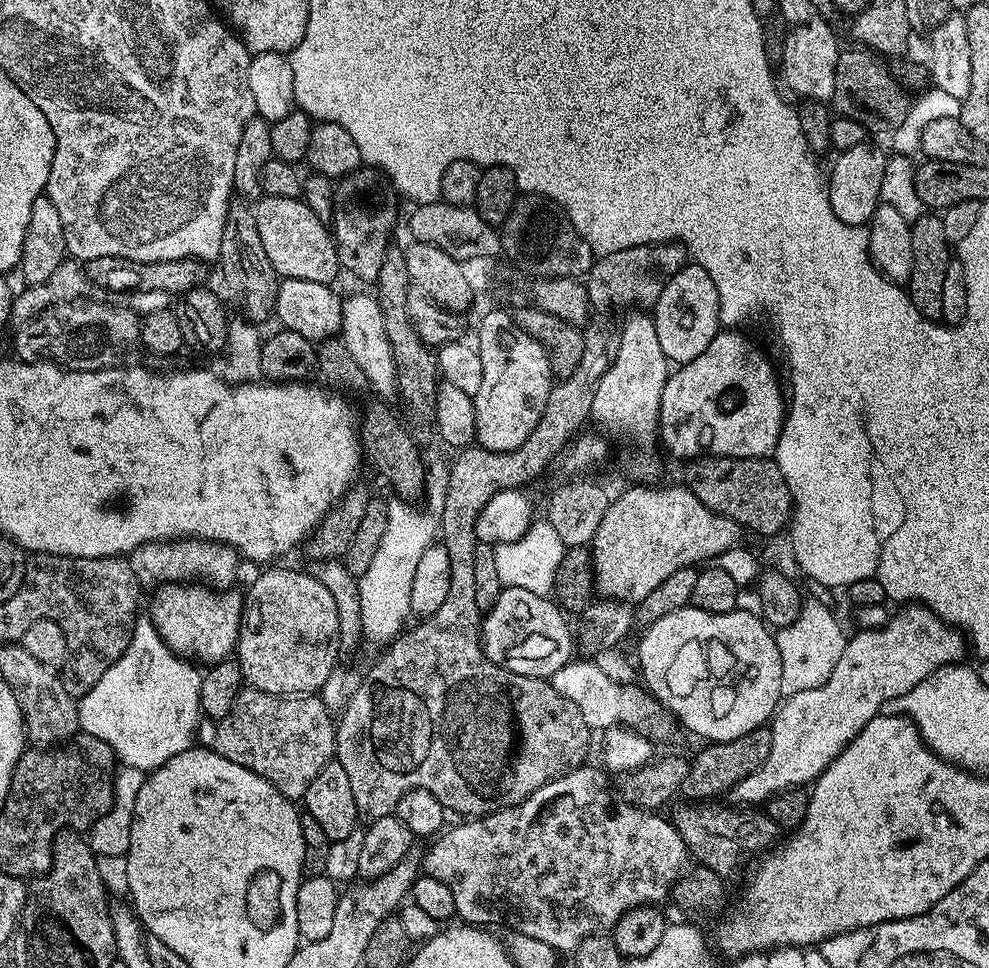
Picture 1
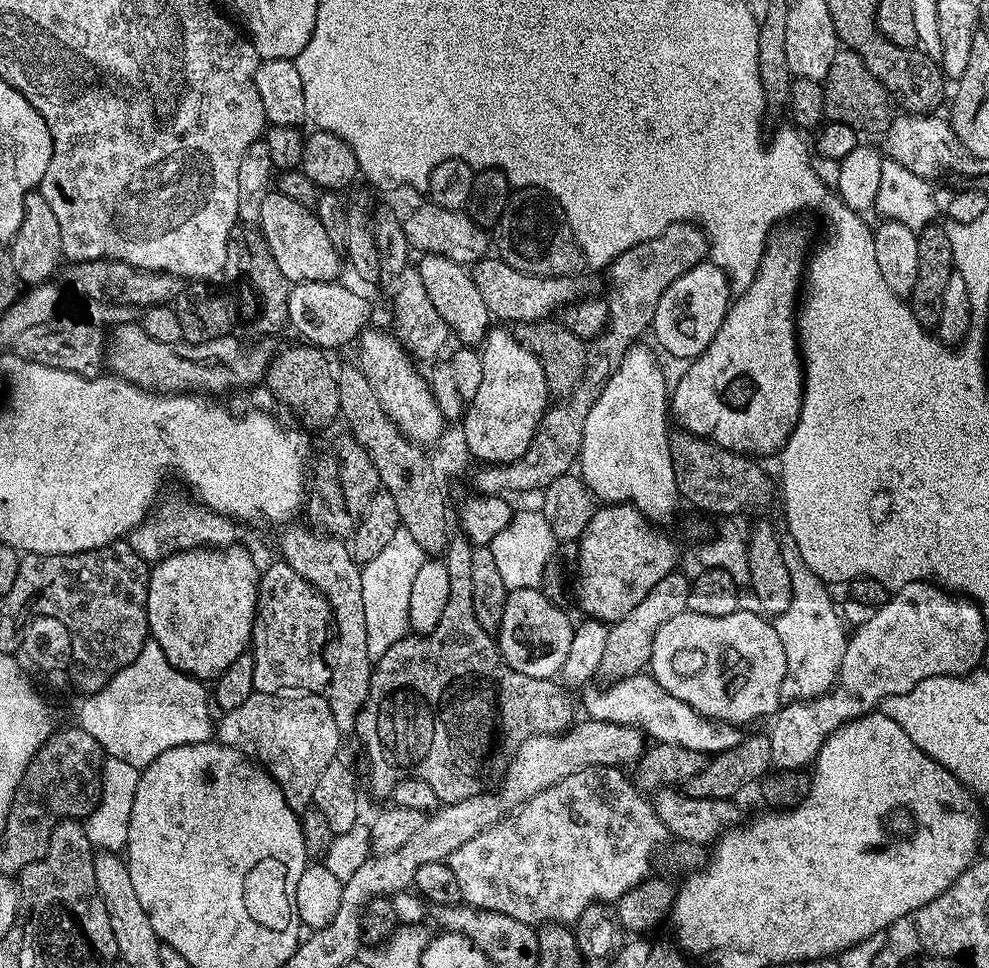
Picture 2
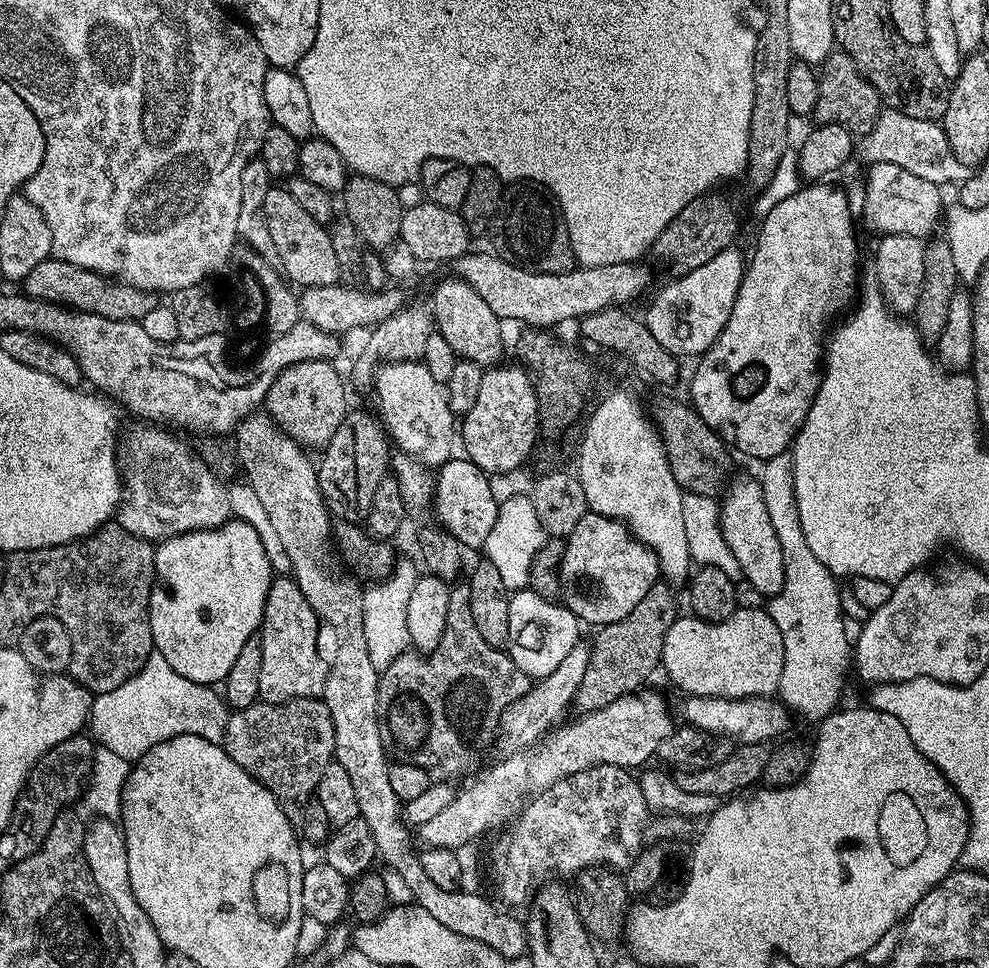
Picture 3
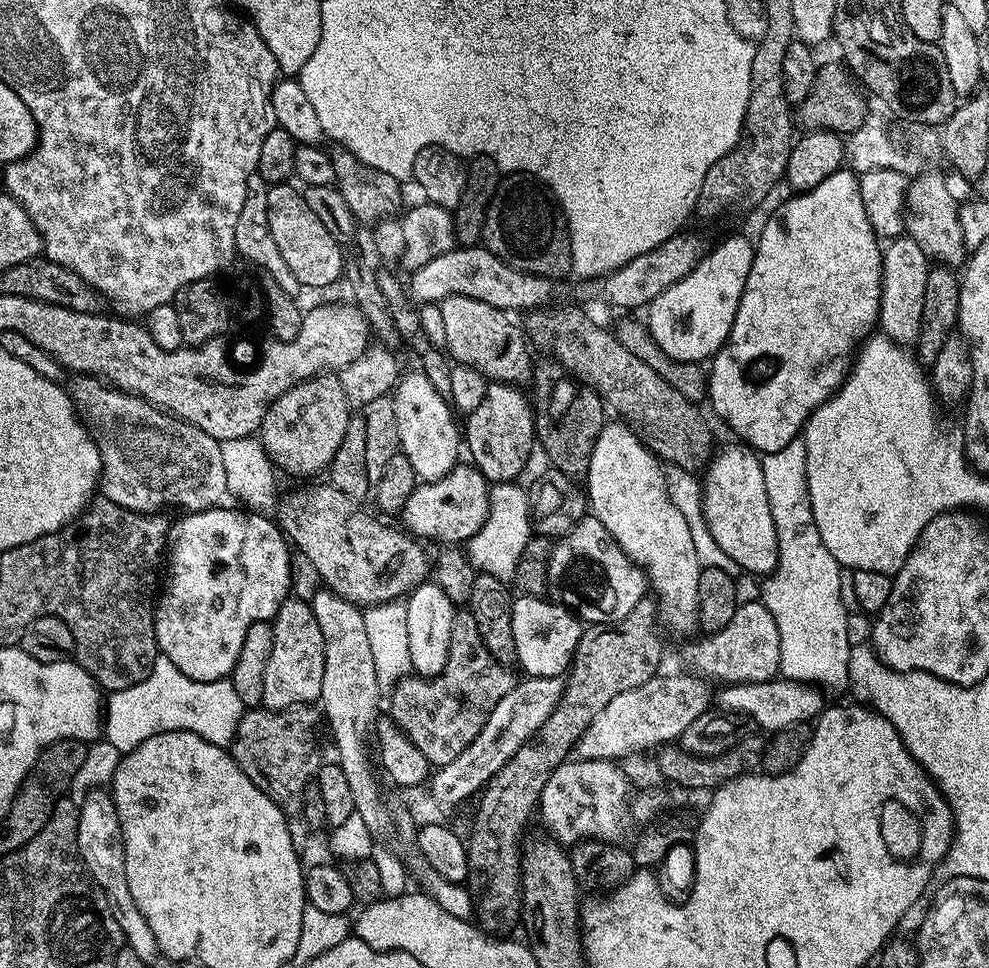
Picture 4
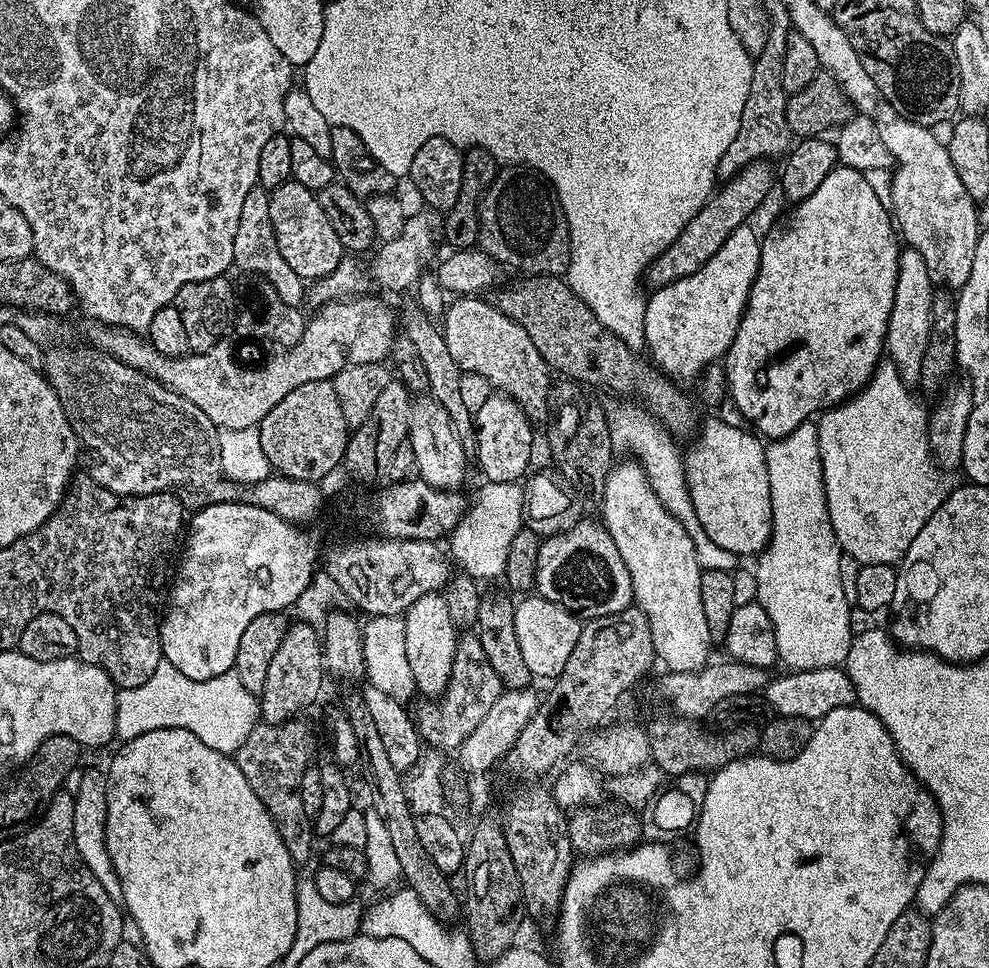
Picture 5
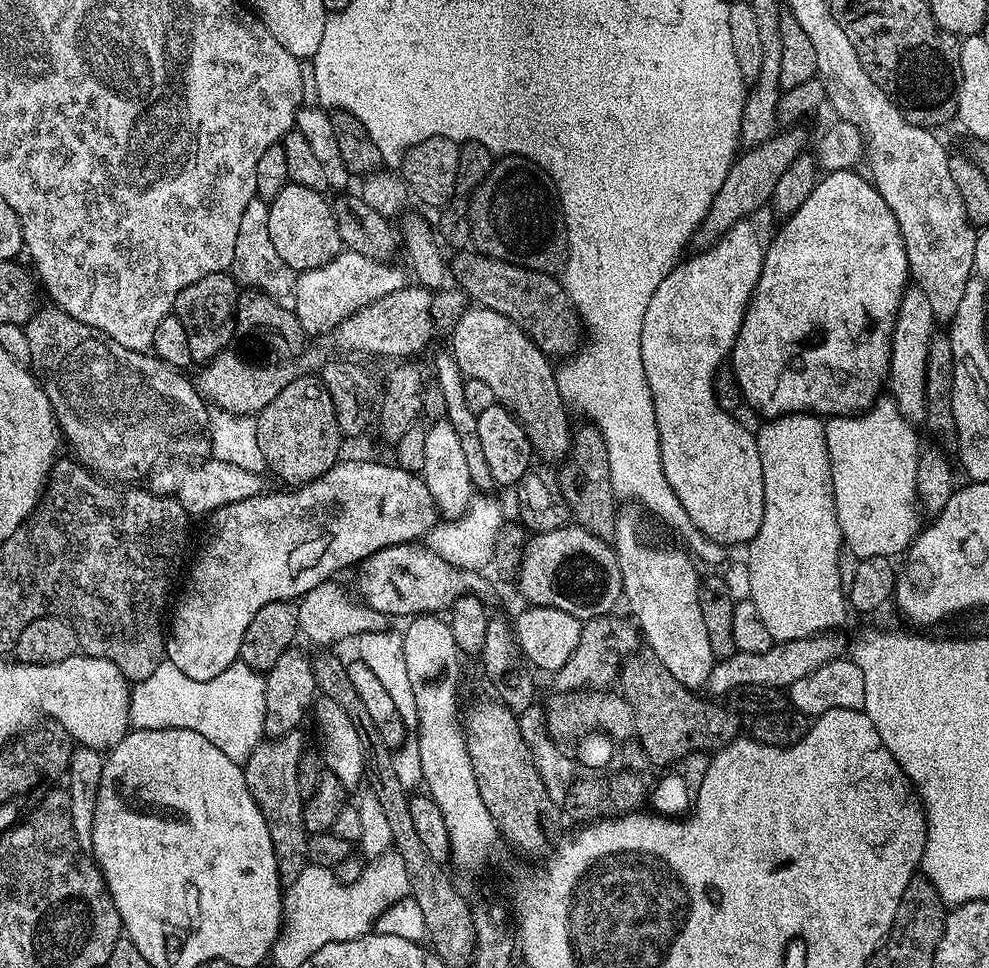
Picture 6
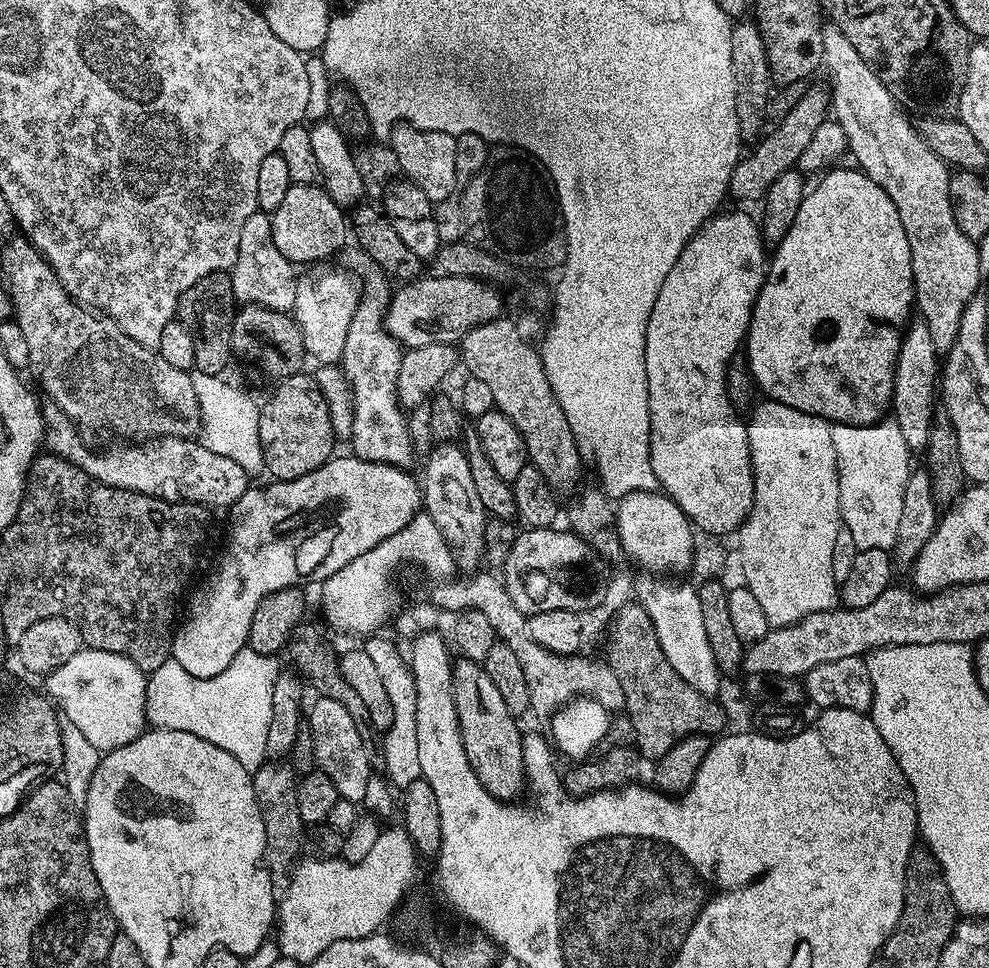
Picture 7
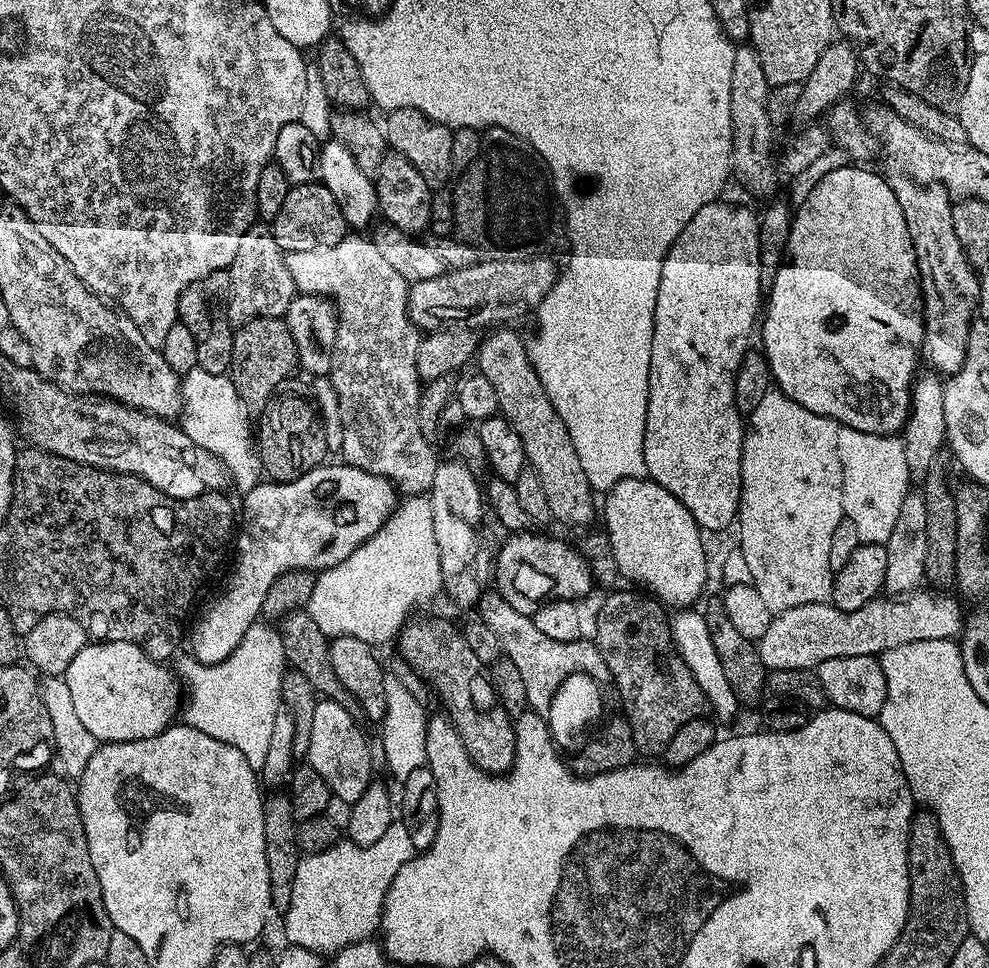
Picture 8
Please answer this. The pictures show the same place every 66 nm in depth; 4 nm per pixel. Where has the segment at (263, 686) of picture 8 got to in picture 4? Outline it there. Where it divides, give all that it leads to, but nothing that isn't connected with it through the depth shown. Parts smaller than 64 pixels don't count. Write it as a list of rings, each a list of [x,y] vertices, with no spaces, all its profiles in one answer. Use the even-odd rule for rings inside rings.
[[[157,655],[146,679],[107,697],[102,708],[102,736],[121,754],[134,750],[159,732],[193,732],[206,742],[228,746],[236,737],[238,722],[245,711],[231,679],[192,680],[182,674],[170,658]]]

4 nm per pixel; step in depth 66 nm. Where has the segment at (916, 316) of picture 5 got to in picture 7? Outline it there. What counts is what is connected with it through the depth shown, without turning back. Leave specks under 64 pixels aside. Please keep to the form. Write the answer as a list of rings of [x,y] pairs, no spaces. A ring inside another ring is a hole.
[[[921,318],[909,323],[900,338],[900,349],[896,359],[896,370],[892,375],[892,407],[898,430],[906,438],[908,451],[913,454],[923,453],[928,446],[932,418],[938,411],[938,353],[934,338],[930,338],[930,329]]]

